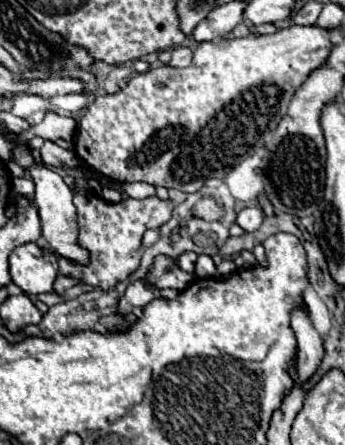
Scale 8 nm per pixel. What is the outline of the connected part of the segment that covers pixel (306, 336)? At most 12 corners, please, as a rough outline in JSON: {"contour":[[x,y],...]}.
{"contour":[[306,309],[292,311],[300,385],[320,367],[324,347]]}

